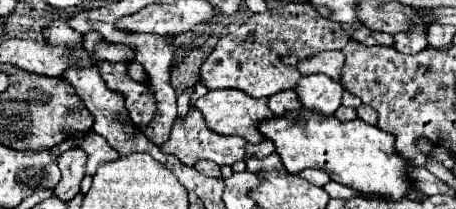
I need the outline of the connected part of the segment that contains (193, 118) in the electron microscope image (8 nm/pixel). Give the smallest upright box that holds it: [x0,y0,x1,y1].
[160,107,246,165]

